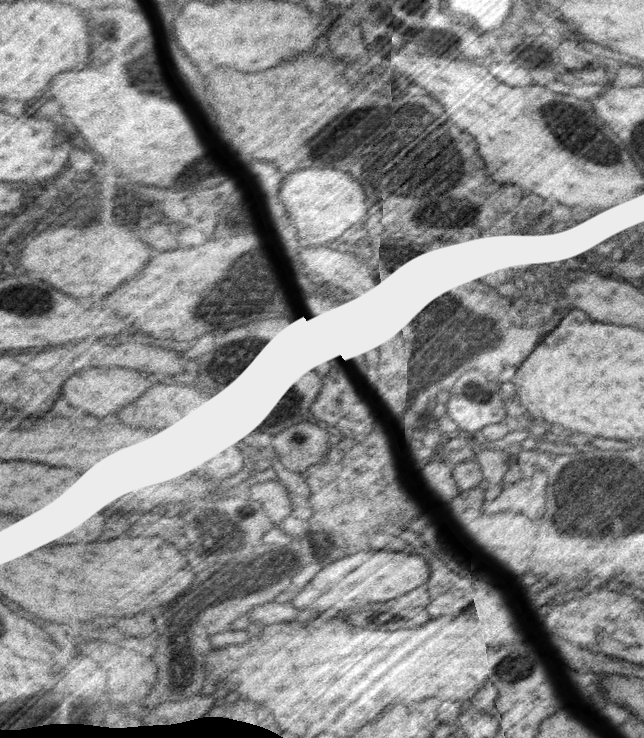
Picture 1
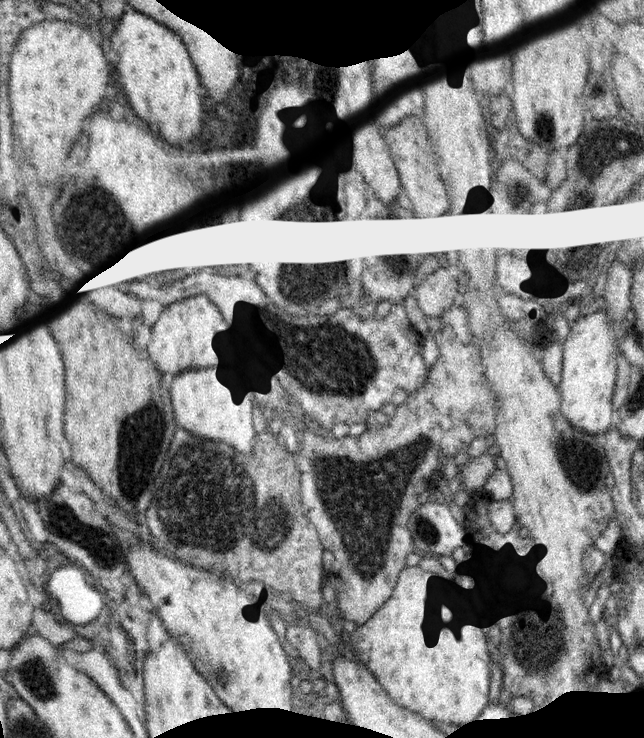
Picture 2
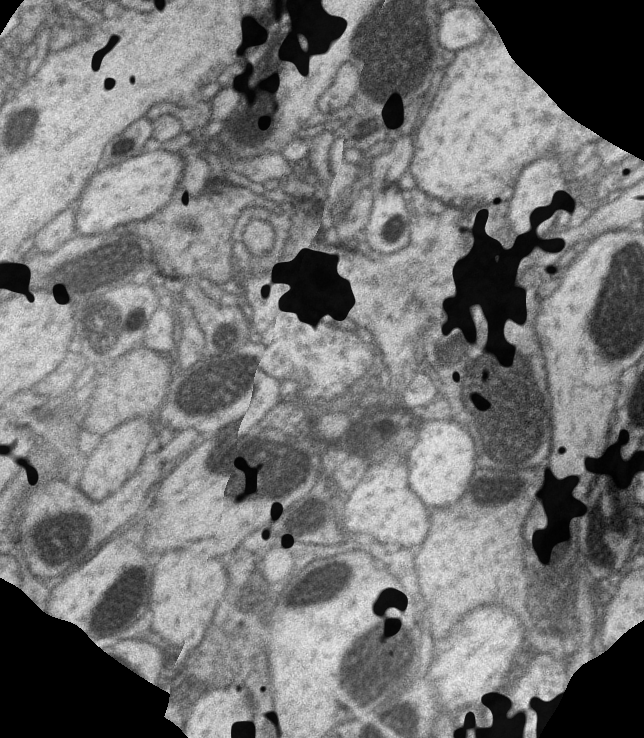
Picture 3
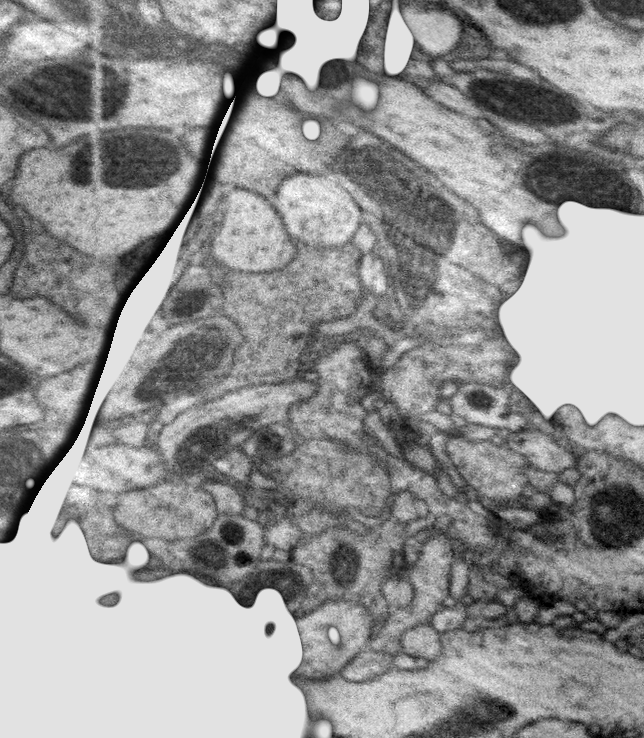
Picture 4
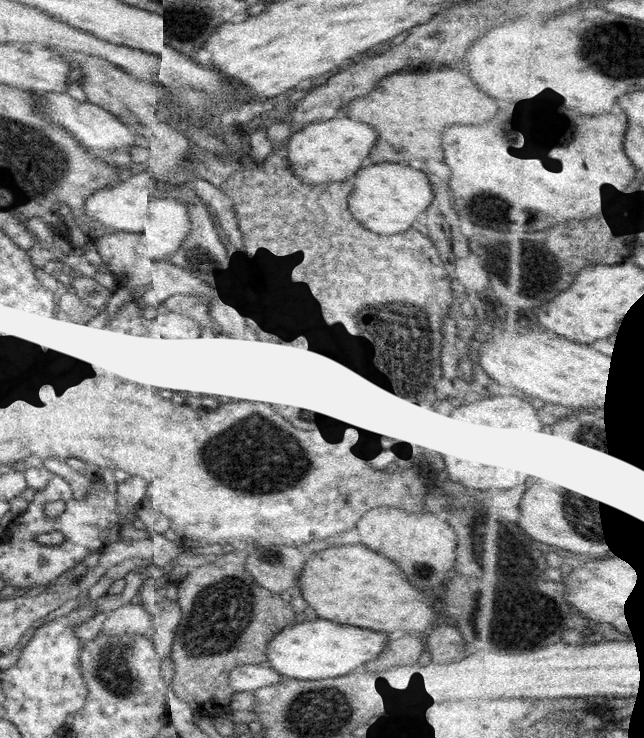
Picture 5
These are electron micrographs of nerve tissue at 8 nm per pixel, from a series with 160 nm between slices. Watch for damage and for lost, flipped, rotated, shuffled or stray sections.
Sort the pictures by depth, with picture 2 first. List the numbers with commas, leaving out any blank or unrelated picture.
2, 1, 3, 4, 5

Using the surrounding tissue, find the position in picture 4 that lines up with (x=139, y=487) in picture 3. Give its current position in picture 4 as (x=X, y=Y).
(x=104, y=428)

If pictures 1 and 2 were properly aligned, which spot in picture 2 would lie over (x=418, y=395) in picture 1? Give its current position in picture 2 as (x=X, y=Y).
(x=410, y=473)

